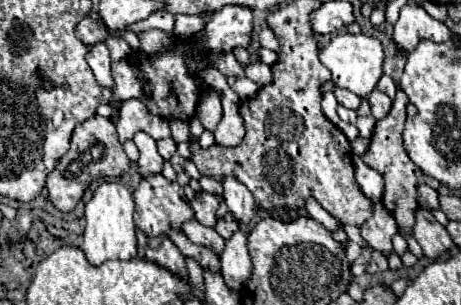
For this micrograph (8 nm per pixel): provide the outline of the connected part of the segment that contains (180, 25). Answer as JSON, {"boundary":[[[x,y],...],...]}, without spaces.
{"boundary":[[[176,16],[174,34],[182,34],[182,38],[190,38],[192,34],[200,32],[204,26],[202,16]]]}

